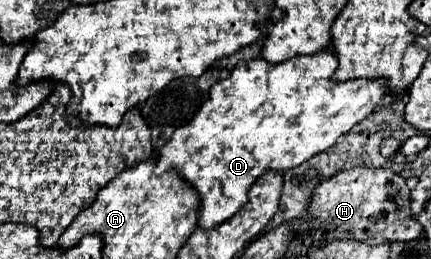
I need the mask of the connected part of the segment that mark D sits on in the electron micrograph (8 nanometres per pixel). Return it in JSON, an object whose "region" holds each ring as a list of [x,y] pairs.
{"region":[[[324,50],[324,54],[314,54],[312,58],[290,58],[280,66],[266,64],[262,58],[248,62],[242,60],[226,80],[220,80],[212,86],[208,100],[202,104],[192,122],[188,126],[180,126],[180,130],[172,134],[160,152],[156,152],[154,166],[158,176],[166,170],[176,170],[194,190],[198,190],[198,228],[212,230],[230,220],[248,202],[250,186],[264,172],[286,172],[332,148],[336,140],[354,124],[388,102],[384,80],[358,78],[348,82],[332,82],[330,76],[336,68],[338,58],[332,54],[332,50]]]}

